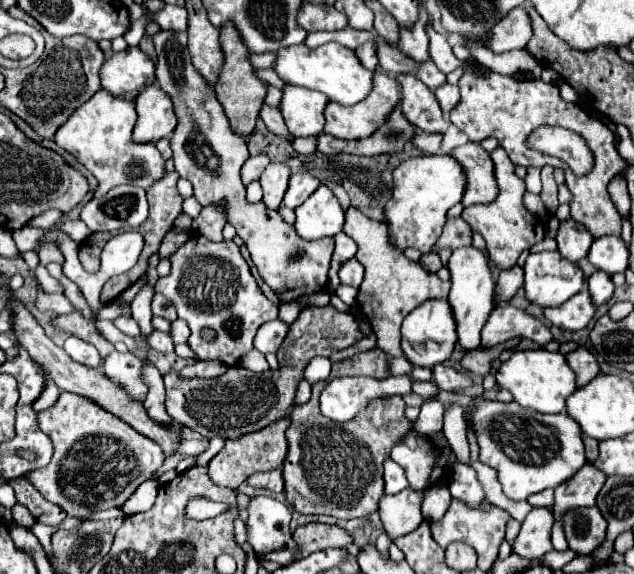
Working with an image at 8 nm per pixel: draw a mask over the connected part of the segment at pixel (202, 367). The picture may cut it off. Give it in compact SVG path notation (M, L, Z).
M193 361L193 363L189 363L189 365L181 371L181 377L185 377L185 379L191 379L191 377L205 377L205 379L217 378L226 371L226 365L218 362L219 361Z

